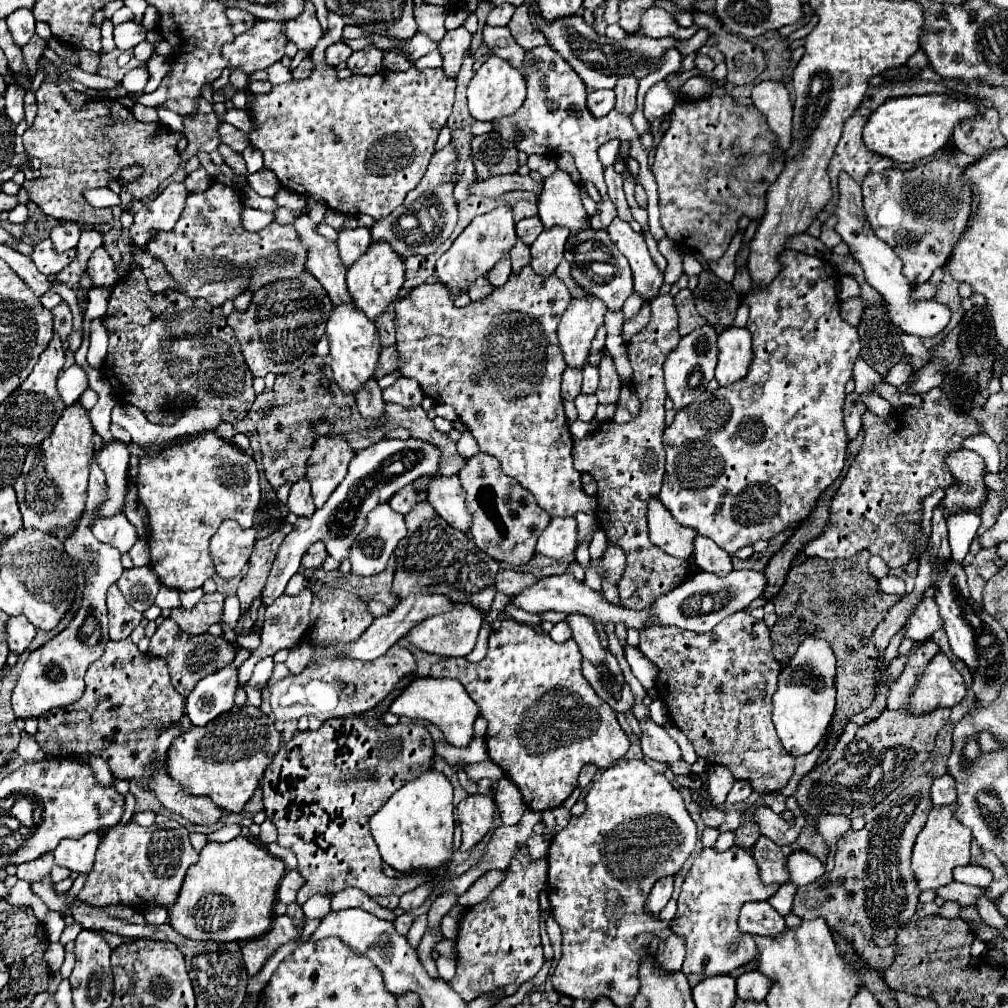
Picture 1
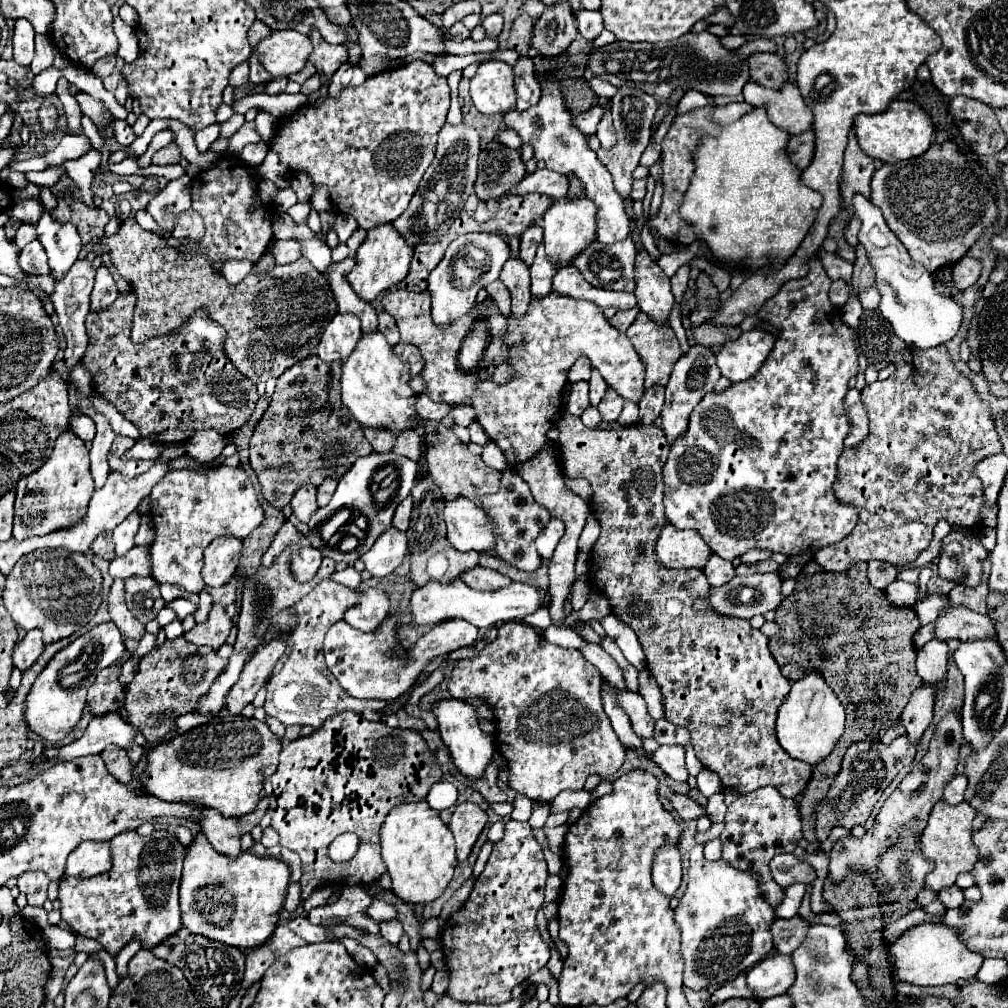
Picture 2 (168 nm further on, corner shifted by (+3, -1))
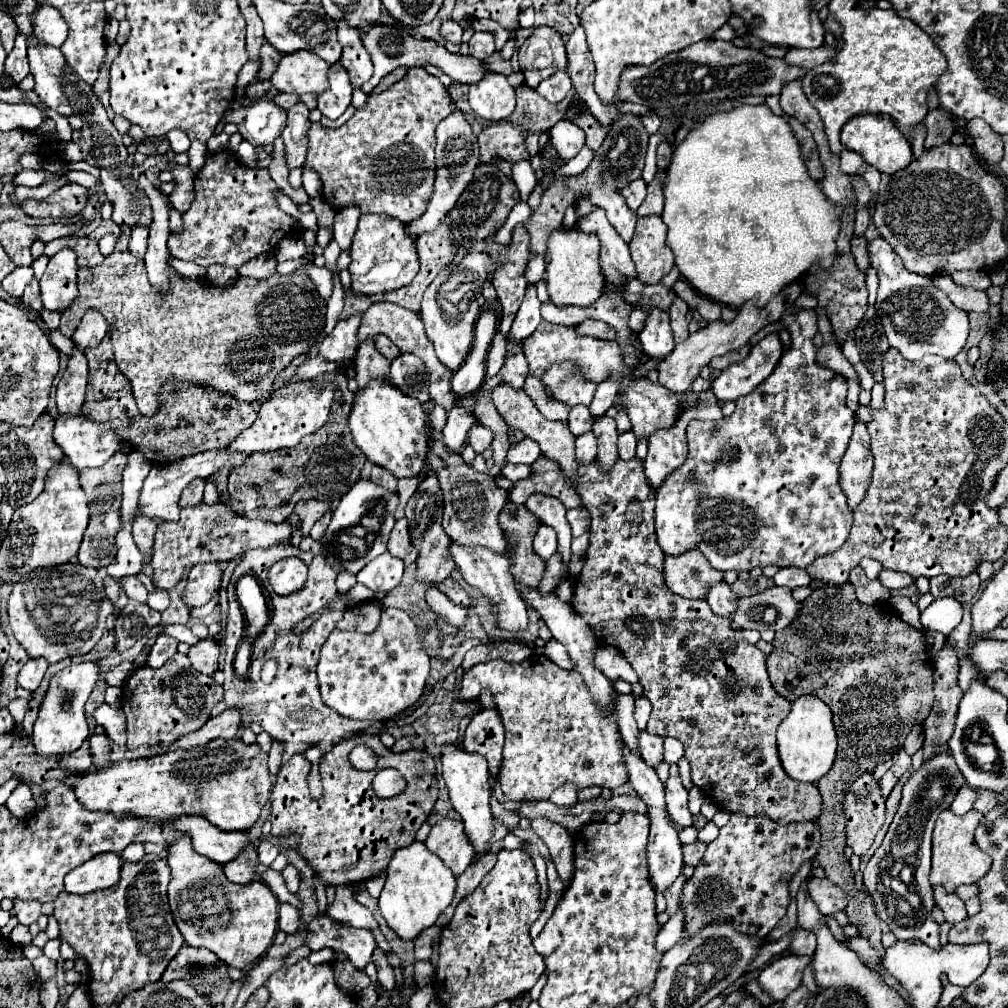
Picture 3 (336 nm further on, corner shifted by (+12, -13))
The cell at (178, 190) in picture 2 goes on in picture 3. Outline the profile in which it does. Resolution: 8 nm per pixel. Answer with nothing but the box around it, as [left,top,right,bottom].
[130,226,148,254]

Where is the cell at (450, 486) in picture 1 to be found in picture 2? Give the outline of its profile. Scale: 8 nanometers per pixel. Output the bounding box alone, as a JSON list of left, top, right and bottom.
[445,498,497,554]

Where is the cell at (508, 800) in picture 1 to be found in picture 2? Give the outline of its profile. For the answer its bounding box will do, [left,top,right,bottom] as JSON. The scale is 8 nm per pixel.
[441,822,549,1004]

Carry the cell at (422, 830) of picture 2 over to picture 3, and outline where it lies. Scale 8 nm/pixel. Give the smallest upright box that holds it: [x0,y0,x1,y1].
[378,840,456,940]

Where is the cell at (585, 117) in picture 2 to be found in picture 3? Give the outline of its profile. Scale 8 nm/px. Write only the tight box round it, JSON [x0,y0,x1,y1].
[550,120,586,160]

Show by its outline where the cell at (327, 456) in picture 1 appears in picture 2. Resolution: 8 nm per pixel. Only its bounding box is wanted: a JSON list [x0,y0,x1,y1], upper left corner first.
[317,478,337,506]

